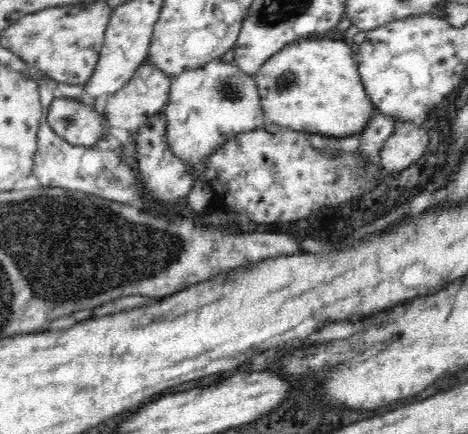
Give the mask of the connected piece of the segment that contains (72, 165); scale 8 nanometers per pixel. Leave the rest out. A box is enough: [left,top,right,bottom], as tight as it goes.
[32,76,149,206]

